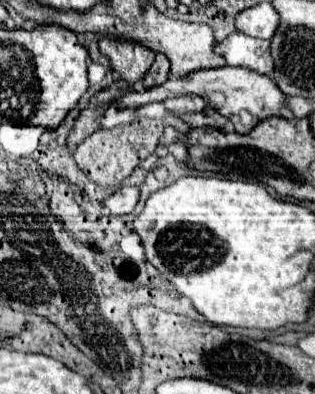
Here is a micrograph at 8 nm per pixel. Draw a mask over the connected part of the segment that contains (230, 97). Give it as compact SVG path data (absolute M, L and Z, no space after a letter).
M221 66L211 70L197 70L193 74L187 74L185 78L167 80L161 86L153 86L143 92L127 92L121 98L115 100L115 108L143 108L151 102L165 102L167 98L177 98L185 94L197 94L201 96L209 106L213 106L221 116L225 116L239 134L247 134L257 122L281 116L279 110L285 104L285 94L275 86L275 82L269 76L257 74L249 68L235 68L235 66Z

